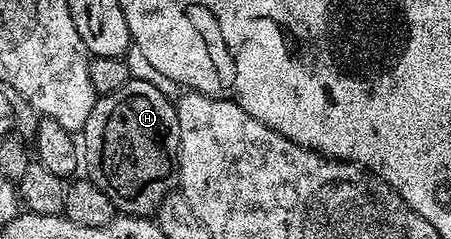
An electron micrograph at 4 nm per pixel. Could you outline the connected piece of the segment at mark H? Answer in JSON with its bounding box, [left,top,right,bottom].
[81,79,179,217]

